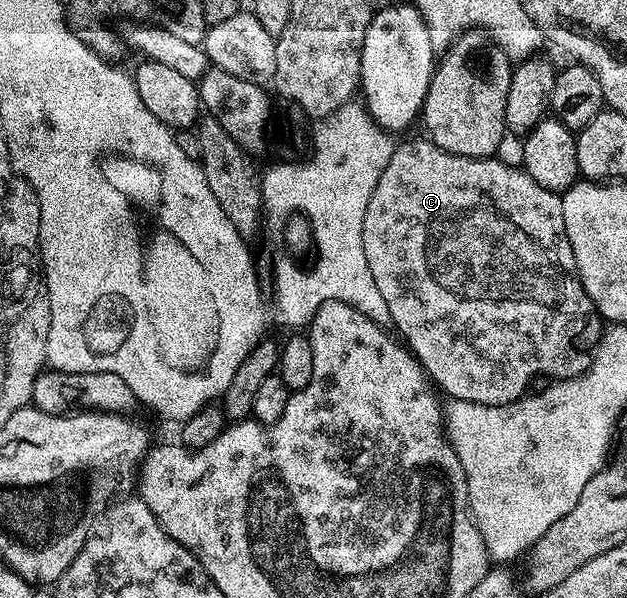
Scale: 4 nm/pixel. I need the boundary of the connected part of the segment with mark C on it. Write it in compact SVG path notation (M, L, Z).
M421 137L414 138L411 142L399 141L395 145L388 160L388 168L380 172L380 184L376 184L376 188L370 192L362 225L364 260L368 260L372 280L376 280L376 288L380 288L384 304L388 304L393 329L400 335L401 341L425 368L431 383L443 395L446 393L447 399L455 402L509 406L523 397L531 389L530 381L541 374L550 378L546 380L567 380L585 373L590 368L592 355L604 330L603 327L586 326L595 309L588 292L584 292L584 284L580 284L572 244L566 235L561 197L555 191L540 188L540 184L536 184L536 180L532 180L532 176L528 176L517 165L499 162L497 157L465 158L440 148L429 137Z

